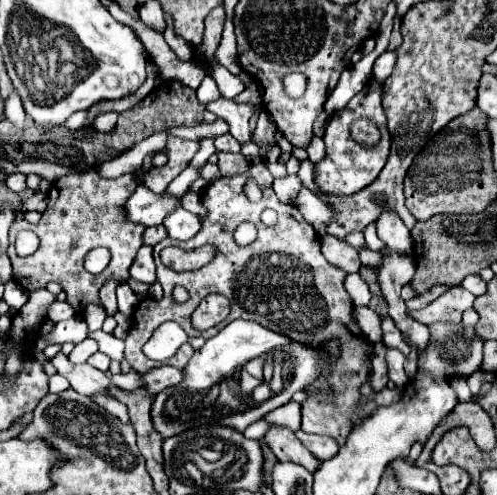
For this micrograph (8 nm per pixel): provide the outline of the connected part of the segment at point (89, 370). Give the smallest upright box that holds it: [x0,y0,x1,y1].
[51,353,113,397]

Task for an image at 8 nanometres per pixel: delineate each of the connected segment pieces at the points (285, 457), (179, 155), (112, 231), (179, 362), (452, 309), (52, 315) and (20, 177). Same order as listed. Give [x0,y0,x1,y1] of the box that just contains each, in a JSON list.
[[265,423,319,471],[163,135,199,181],[9,169,145,293],[165,345,193,369],[411,287,475,325],[47,301,75,321],[7,173,27,193]]

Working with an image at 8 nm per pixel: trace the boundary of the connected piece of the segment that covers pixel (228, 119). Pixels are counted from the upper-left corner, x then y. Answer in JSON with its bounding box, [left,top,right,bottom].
[207,99,255,143]

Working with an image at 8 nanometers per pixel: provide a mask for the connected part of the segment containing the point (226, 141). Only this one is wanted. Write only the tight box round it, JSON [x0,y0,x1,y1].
[215,133,241,153]

